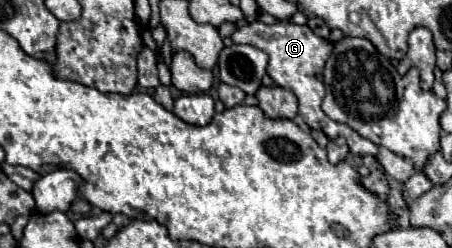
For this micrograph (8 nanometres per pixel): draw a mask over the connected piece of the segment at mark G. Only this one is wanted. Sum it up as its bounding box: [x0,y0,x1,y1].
[231,20,377,154]

